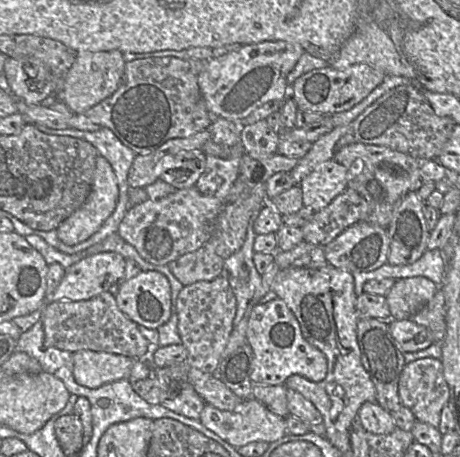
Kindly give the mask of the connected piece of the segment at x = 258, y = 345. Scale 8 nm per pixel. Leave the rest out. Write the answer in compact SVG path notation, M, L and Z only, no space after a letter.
M280 298L257 304L252 309L247 324L246 342L253 351L250 374L253 384L283 385L292 375L300 375L318 382L327 374L326 356L305 340L295 315Z

